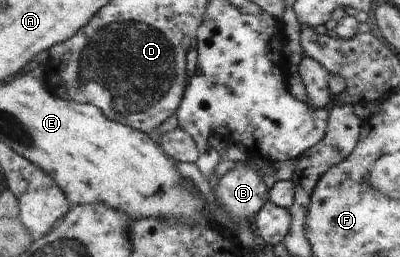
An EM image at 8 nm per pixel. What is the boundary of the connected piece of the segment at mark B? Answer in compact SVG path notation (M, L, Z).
M245 160L237 162L233 169L224 174L216 188L217 195L225 209L239 219L252 219L270 201L270 189L263 183L257 169L251 167L249 163L246 165Z

